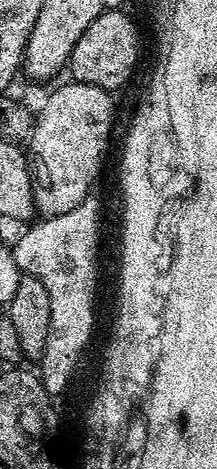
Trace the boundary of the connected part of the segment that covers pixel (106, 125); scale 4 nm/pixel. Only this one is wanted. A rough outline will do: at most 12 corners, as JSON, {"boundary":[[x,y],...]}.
{"boundary":[[68,80],[26,142],[37,215],[89,201],[112,98]]}

